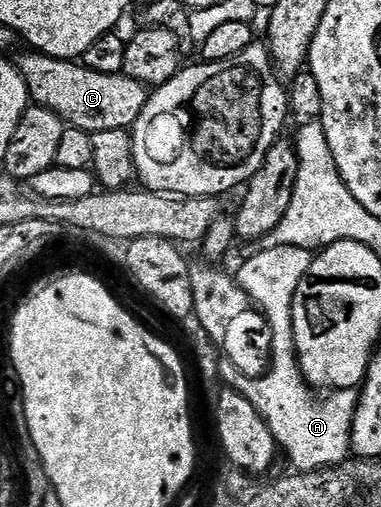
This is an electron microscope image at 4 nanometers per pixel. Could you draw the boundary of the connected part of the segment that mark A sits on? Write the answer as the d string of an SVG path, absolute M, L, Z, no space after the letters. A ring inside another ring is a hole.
M276 246L270 250L257 250L240 267L240 272L235 272L234 278L240 288L252 298L253 304L262 309L261 314L268 322L272 331L272 363L273 365L250 381L250 398L254 409L262 414L272 436L276 439L276 446L281 452L288 454L288 459L293 463L297 472L320 471L324 467L339 467L349 458L352 445L352 422L356 412L355 390L334 391L325 394L325 399L316 400L313 390L305 382L300 373L300 363L297 361L296 342L293 335L293 297L298 285L308 274L314 255L309 248L300 246Z

